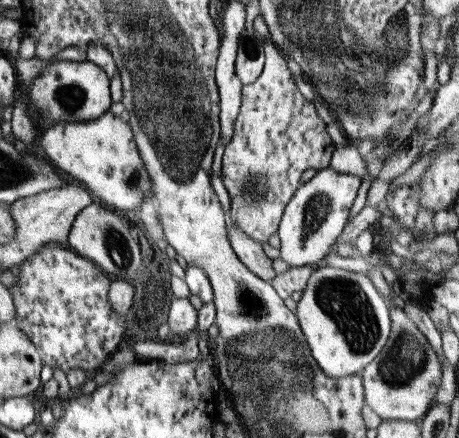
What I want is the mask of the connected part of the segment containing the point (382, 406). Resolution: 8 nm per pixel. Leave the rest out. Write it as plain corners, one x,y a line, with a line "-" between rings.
390,301
389,306
391,331
388,343
384,345
380,355
364,368
360,376
364,385
364,404
382,420
424,419
436,401
435,396
442,383
442,366
438,354
414,321
404,313
402,305

